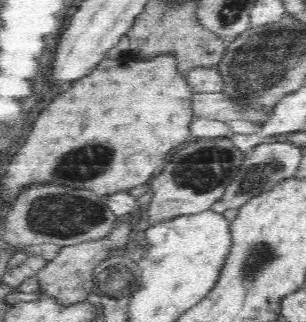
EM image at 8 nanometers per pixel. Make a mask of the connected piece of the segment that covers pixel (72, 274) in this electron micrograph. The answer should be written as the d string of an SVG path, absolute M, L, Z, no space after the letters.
M135 214L122 216L117 225L105 236L98 240L91 240L72 246L65 246L51 260L48 265L41 269L36 275L42 292L42 297L51 297L59 301L60 305L75 305L92 298L92 283L94 269L105 259L113 255L113 251L121 251L131 239L133 231L133 218Z

